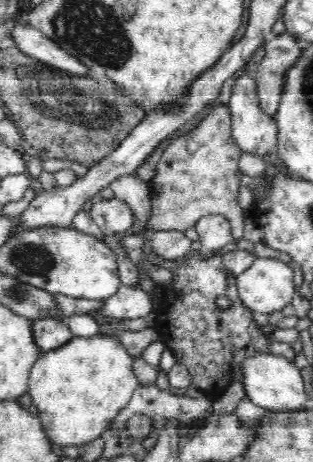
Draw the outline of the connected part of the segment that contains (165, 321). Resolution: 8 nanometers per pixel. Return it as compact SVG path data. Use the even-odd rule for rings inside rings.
M190 250L190 258L184 260L182 265L174 269L171 282L165 282L163 287L163 299L156 310L153 328L158 333L159 339L166 343L166 347L172 350L175 361L181 363L191 375L194 387L198 388L205 397L213 401L218 395L222 395L232 381L232 353L244 347L252 347L254 351L268 353L268 330L264 326L254 324L254 312L245 307L245 303L239 297L237 290L237 276L227 271L222 264L223 255L216 250ZM220 295L225 295L232 302L227 310L220 310L215 301Z

